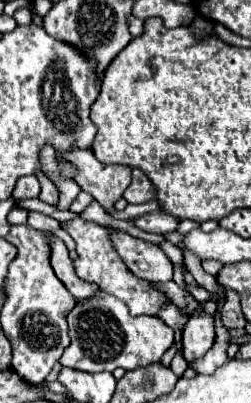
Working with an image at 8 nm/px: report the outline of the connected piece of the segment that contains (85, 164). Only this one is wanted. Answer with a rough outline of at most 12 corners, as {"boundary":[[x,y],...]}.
{"boundary":[[93,150],[65,156],[79,168],[75,182],[105,210],[131,184],[131,168],[107,166]]}

